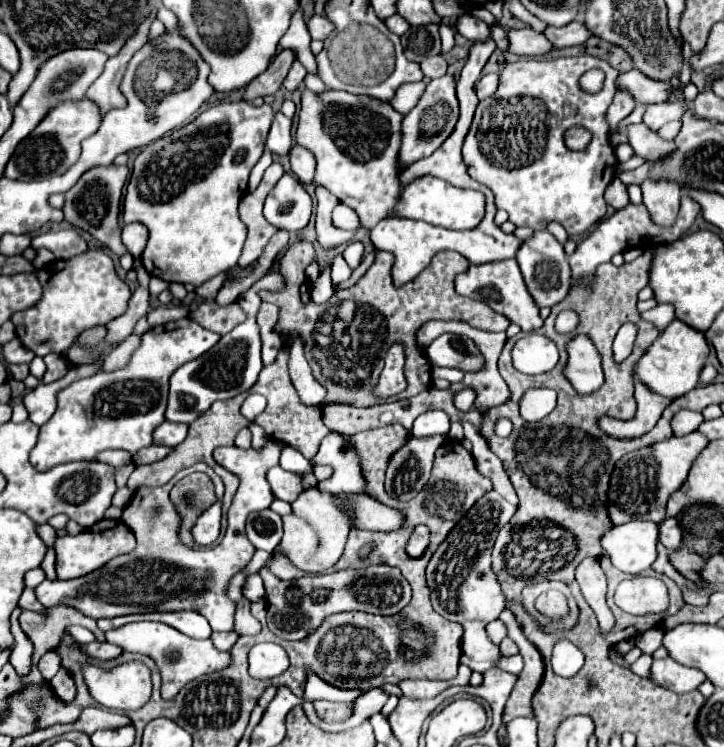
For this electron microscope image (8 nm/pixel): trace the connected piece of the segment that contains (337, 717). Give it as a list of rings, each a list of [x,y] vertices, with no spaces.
[[[318,700],[318,702],[314,702],[314,706],[316,706],[318,716],[324,722],[342,722],[342,720],[348,720],[352,716],[353,702],[337,703]]]

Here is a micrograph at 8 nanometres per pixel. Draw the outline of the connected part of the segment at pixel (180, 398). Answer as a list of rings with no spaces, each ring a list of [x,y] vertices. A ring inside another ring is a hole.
[[[248,316],[248,320],[240,326],[236,326],[230,334],[224,334],[212,350],[208,350],[204,356],[180,366],[172,378],[170,378],[170,398],[168,398],[168,410],[166,420],[170,422],[194,422],[202,412],[206,412],[214,404],[214,396],[220,390],[248,390],[262,370],[262,340],[260,340],[260,328],[256,324],[256,318]]]

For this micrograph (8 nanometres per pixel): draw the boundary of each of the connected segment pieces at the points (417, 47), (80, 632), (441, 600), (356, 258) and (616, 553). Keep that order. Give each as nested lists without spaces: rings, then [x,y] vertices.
[[[440,24],[432,26],[412,26],[404,36],[402,36],[402,46],[404,54],[408,60],[422,62],[428,56],[440,54]]]
[[[70,626],[70,628],[66,628],[78,642],[84,642],[84,644],[88,644],[88,642],[94,642],[96,640],[96,636],[90,632],[90,630],[86,630],[86,628],[82,628],[82,626]]]
[[[490,490],[470,508],[470,512],[462,516],[462,522],[458,522],[454,530],[450,530],[446,540],[432,554],[426,566],[426,580],[430,586],[432,606],[446,620],[458,622],[466,630],[462,636],[458,676],[447,681],[426,680],[426,678],[406,680],[398,684],[398,688],[404,694],[412,698],[430,698],[451,686],[468,686],[472,671],[486,672],[496,666],[496,660],[500,658],[500,650],[496,644],[488,640],[484,626],[500,616],[500,612],[506,608],[506,598],[502,596],[496,576],[492,572],[490,552],[500,526],[504,526],[512,516],[514,516],[514,506],[506,502],[498,492]]]
[[[350,242],[350,244],[346,246],[346,250],[344,250],[342,256],[344,256],[346,264],[354,270],[354,268],[360,264],[362,254],[364,254],[364,246],[362,246],[362,242]]]
[[[632,520],[606,530],[600,544],[618,570],[626,574],[640,574],[648,570],[656,558],[656,540],[658,524]]]

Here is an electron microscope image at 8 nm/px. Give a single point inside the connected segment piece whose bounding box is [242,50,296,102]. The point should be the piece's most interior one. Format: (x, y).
(269, 82)

